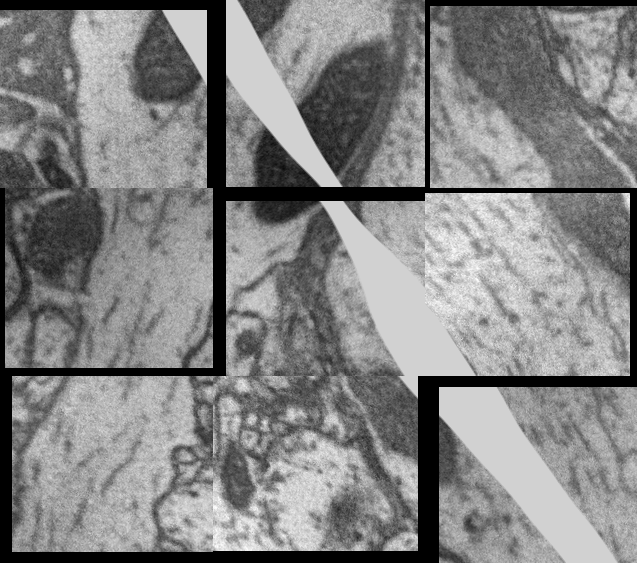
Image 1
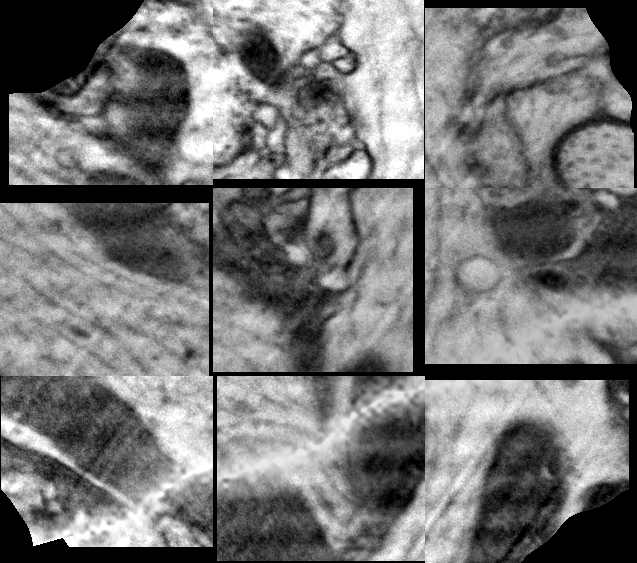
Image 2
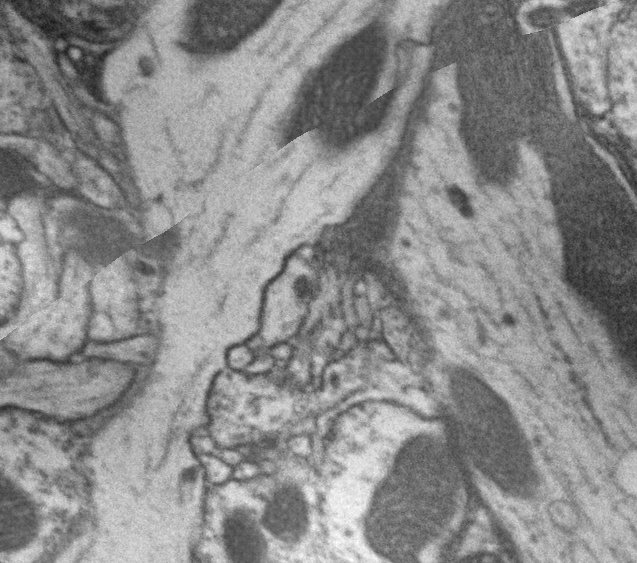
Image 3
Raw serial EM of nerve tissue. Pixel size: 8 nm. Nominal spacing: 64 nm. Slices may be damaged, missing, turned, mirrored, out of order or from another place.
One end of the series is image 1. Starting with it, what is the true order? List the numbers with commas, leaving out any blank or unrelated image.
1, 2, 3

